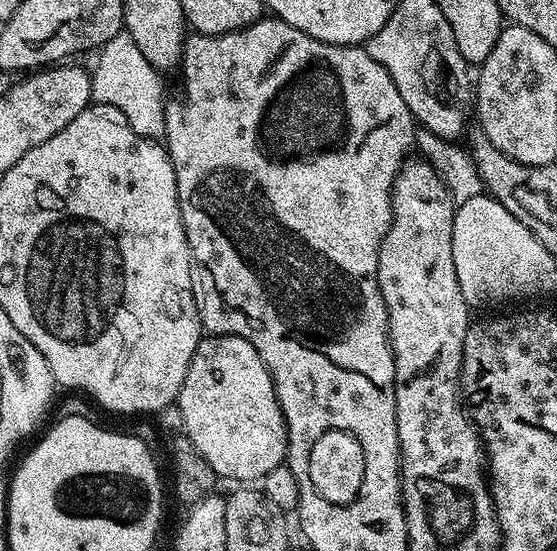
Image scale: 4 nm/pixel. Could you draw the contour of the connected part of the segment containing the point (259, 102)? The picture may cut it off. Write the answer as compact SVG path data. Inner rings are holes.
M262 16L242 30L226 34L190 33L185 40L185 103L168 103L165 111L164 145L175 168L175 184L179 192L179 212L183 216L183 228L189 250L193 253L193 265L199 279L199 309L201 325L210 335L234 334L247 340L259 352L267 372L275 384L277 399L285 417L289 437L287 464L299 480L299 494L305 502L321 500L313 494L307 478L309 448L317 442L323 430L341 428L347 424L355 428L379 428L381 444L391 444L391 470L393 460L401 460L401 445L397 439L395 420L395 360L389 343L387 308L377 283L379 248L389 231L393 219L393 182L405 165L417 141L418 127L413 114L403 104L395 80L365 50L364 45L340 46L327 44L291 28L276 16Z

